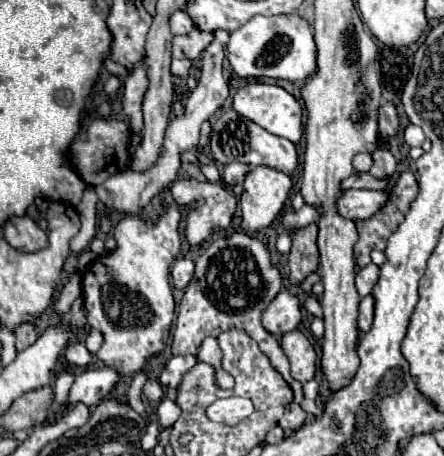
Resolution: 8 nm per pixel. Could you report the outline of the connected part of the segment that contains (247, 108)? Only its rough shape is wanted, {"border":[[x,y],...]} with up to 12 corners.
{"border":[[245,84],[233,108],[267,132],[299,142],[301,106],[273,84]]}

